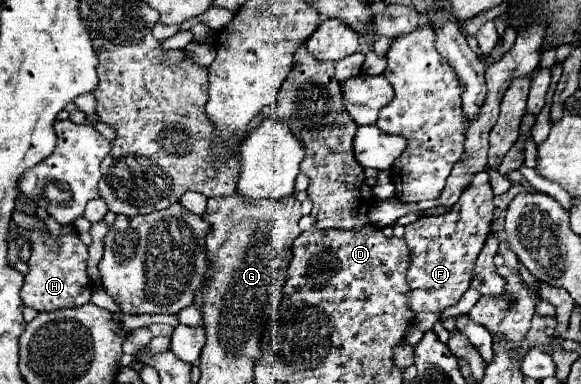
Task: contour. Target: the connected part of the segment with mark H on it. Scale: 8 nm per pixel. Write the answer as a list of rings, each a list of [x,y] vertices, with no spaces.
[[[72,224],[62,226],[62,236],[52,238],[48,232],[32,232],[32,254],[28,260],[28,274],[24,276],[24,286],[20,290],[22,302],[38,312],[52,312],[60,308],[76,308],[90,302],[92,286],[86,280],[86,260],[88,248],[80,242]]]

